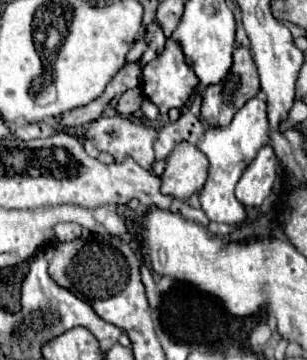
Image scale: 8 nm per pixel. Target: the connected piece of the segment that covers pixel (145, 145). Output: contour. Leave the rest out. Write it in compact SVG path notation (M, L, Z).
M119 114L103 116L87 126L85 136L91 138L101 152L109 152L117 162L131 156L147 170L155 162L153 140L157 130L141 122L133 122L131 118L123 118Z

